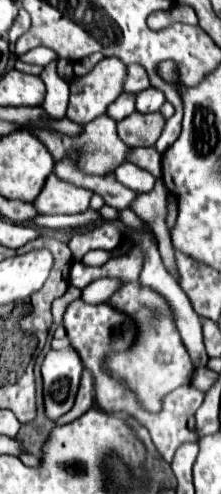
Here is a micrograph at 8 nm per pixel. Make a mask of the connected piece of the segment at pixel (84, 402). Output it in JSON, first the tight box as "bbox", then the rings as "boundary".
{"bbox":[55,370,93,426],"boundary":[[[85,370],[83,376],[81,376],[79,394],[77,394],[77,400],[75,400],[73,408],[71,408],[67,414],[63,414],[55,424],[57,424],[57,426],[69,424],[69,422],[73,422],[75,418],[79,418],[81,414],[85,414],[91,406],[93,406],[93,378],[91,378],[91,374]]]}

